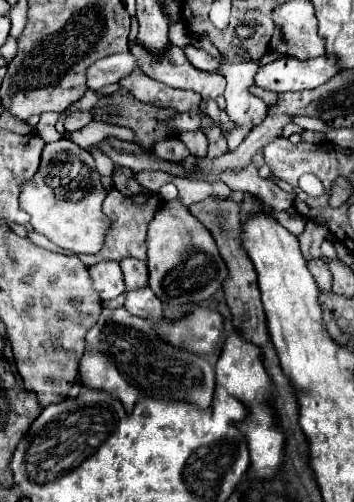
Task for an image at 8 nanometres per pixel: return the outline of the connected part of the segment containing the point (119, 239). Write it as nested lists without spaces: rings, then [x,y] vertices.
[[[112,189],[106,199],[104,199],[104,205],[102,205],[102,211],[104,215],[108,215],[108,219],[112,221],[110,225],[110,231],[106,233],[106,243],[102,247],[100,253],[96,255],[76,255],[86,267],[90,265],[96,265],[100,263],[102,259],[114,259],[114,261],[122,261],[126,257],[134,257],[134,259],[144,259],[144,245],[146,245],[146,229],[148,229],[148,223],[152,221],[156,209],[160,207],[160,199],[158,195],[154,193],[140,193],[140,195],[134,195],[134,197],[124,197],[120,191]]]

